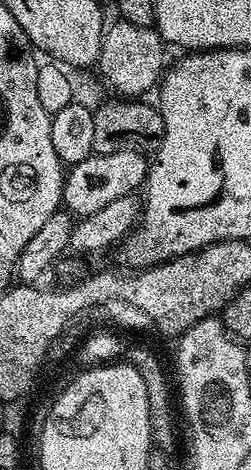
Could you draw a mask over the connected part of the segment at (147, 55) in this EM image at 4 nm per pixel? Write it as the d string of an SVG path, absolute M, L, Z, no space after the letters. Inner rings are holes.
M121 19L115 22L111 29L109 26L102 34L96 69L102 72L103 79L115 89L115 94L123 98L145 98L145 93L150 88L151 92L161 82L164 66L167 64L167 50L164 48L162 36L154 27L136 27L136 23L128 23Z

